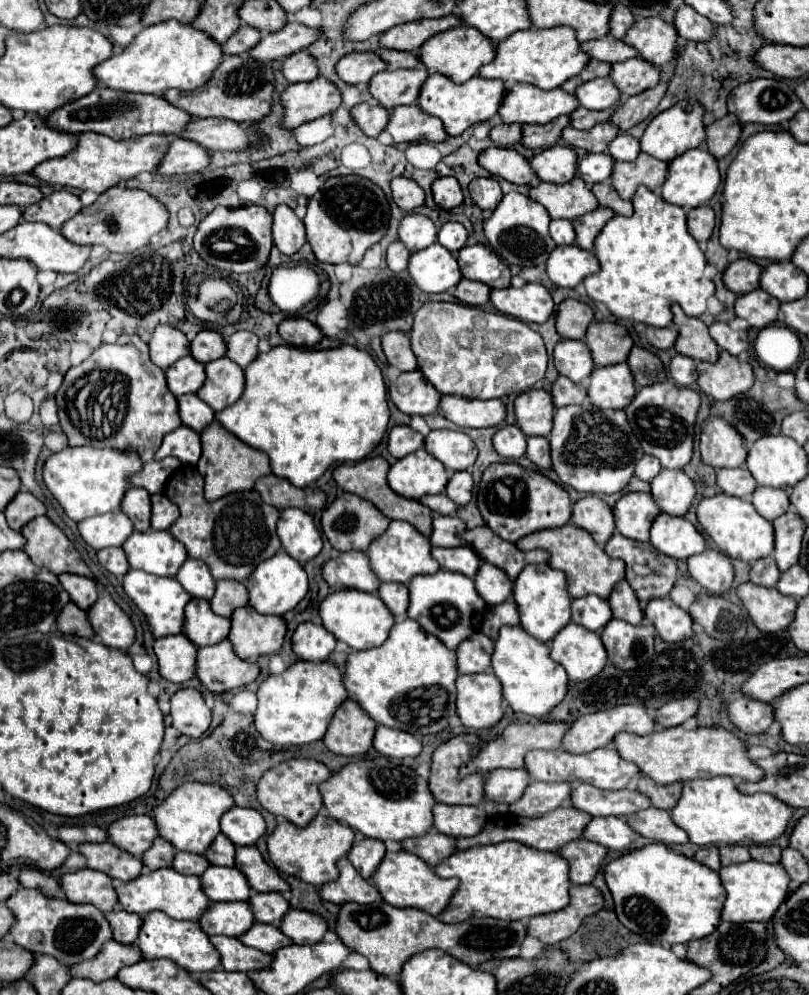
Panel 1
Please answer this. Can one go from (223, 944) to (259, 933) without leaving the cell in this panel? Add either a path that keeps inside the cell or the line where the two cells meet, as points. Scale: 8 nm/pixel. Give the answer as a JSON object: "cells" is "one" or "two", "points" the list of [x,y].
{"cells":"two","points":[[239,938],[241,943],[249,947],[274,954]]}

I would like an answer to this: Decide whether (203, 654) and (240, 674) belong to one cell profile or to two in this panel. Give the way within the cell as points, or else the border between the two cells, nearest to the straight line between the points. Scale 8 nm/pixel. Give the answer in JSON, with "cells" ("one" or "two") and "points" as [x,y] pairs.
{"cells":"one","points":[[221,668]]}

